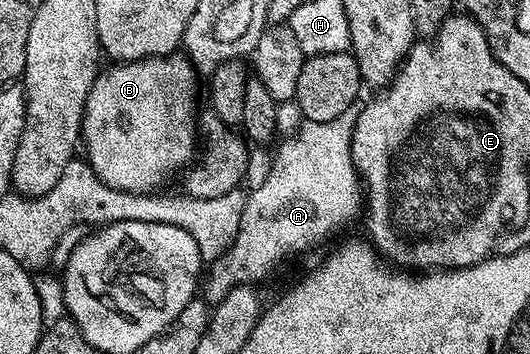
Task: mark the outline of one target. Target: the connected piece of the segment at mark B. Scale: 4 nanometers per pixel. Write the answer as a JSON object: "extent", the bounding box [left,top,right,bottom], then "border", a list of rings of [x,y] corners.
{"extent":[80,52,200,194],"border":[[[178,52],[111,67],[111,70],[103,69],[95,78],[84,104],[80,142],[84,150],[86,146],[85,161],[104,184],[114,189],[134,194],[161,191],[161,186],[177,170],[185,171],[191,165],[196,154],[196,135],[200,130],[197,98],[199,71],[195,70],[189,58]]]}

